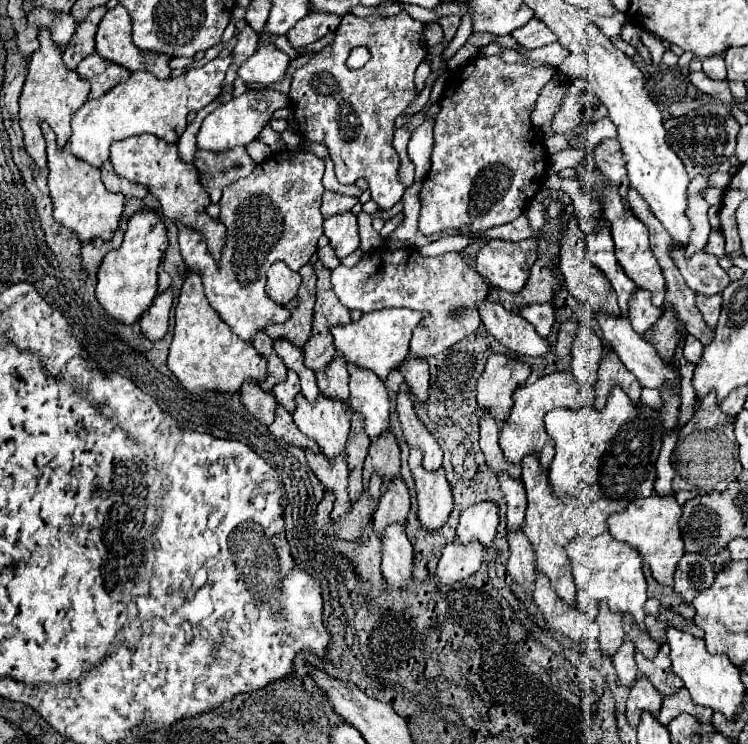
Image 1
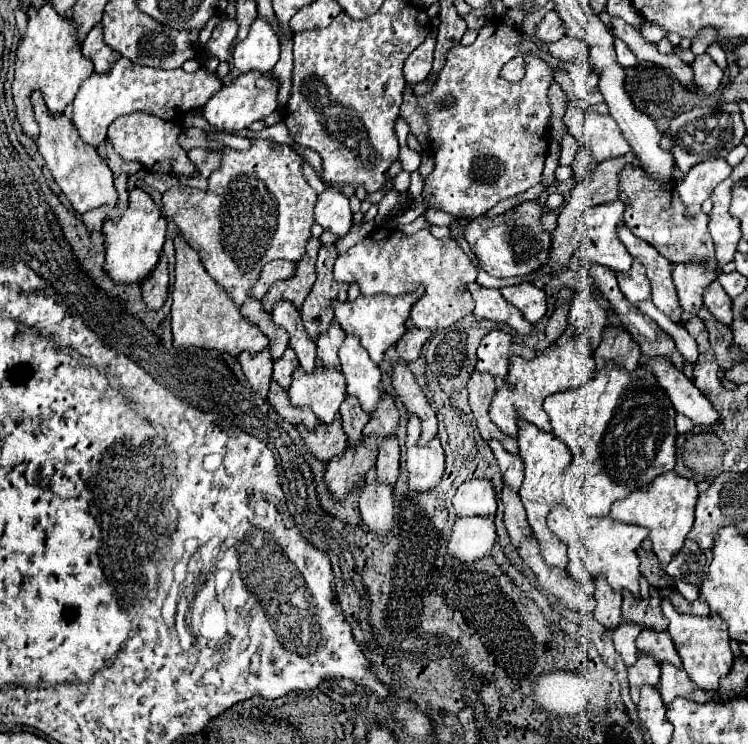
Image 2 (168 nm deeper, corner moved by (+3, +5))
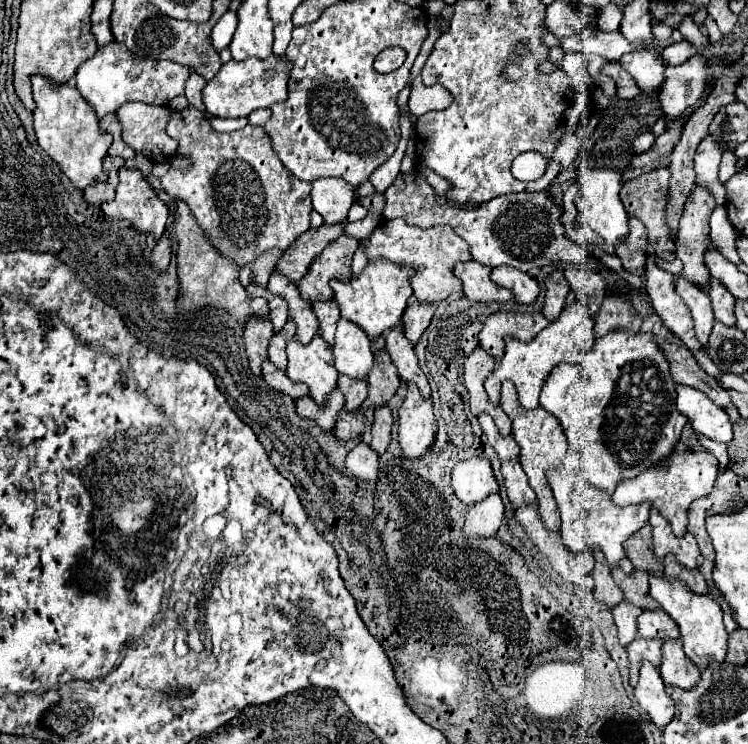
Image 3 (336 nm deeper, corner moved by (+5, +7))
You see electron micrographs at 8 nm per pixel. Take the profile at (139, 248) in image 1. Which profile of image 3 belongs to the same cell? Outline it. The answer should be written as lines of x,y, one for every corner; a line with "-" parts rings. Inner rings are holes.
119,169
119,185
117,185
117,195
113,201
103,203
101,209
105,215
109,217
121,217
131,221
131,227
143,235
153,235
155,239
159,239
163,235
167,217
169,217
169,209
165,207
165,203
155,195
155,191
149,187
149,183
145,181
145,177
137,171
137,169

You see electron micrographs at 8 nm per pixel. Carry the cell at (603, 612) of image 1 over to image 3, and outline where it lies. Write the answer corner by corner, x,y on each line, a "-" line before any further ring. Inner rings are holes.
595,553
593,579
595,579
595,589
593,589
595,601
607,605
609,609
613,609
615,605
619,605
623,601
623,593
615,585
613,577
611,577
611,567
607,565
603,553

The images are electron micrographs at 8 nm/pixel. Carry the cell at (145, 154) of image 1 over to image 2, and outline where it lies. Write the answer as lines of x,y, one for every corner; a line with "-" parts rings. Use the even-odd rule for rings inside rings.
141,113
115,119
107,131
107,137
113,143
113,149
127,161
139,161
153,173
197,175
197,169
187,157
187,151
177,143
177,135
179,135
179,125
157,119
155,115
141,115

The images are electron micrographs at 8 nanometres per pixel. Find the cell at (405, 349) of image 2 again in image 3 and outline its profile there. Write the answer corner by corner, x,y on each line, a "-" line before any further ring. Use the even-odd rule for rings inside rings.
415,299
409,301
409,305
403,313
403,331
413,345
417,345
419,337
429,327
431,317
435,313
435,307
437,305
419,305

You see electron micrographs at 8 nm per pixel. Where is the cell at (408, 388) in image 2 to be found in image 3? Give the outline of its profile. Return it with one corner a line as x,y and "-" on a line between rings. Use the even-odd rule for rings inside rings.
401,327
391,329
391,333
387,335
385,341
387,341
387,353
389,353
391,361
393,361
395,367
397,367
401,381
417,385
419,391
421,391
421,395
423,395
423,399
431,397
427,377
425,377
425,373
419,369
419,363
417,363
413,345
411,345
411,343
407,341
407,337
403,335
403,329
401,329

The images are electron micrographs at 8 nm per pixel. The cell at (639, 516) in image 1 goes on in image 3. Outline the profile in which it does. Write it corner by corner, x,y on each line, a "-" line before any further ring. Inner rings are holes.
687,423
683,433
681,433
681,441
679,441
675,453
671,453
671,457
667,457
667,461
661,461
659,465
643,471
639,477
619,483
611,499
617,507
649,503
653,509
659,511
659,515
663,515
671,523
675,537
683,537
687,533
687,509
689,509
689,505
695,499
711,493
717,475
719,475
717,473
717,459
697,443
693,429

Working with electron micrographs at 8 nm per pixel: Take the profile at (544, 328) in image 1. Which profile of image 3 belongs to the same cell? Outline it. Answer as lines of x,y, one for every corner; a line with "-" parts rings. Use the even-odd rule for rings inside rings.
495,267
491,271
491,281
503,289
509,289
515,295
515,301
523,305
533,305
539,295
537,281
519,269

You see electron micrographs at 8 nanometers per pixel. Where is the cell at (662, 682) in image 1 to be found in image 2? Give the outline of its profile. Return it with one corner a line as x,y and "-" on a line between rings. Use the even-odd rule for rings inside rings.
645,627
637,637
637,649
641,653
657,657
659,661
671,661
675,667
681,669
681,657
677,655
673,641
669,639
669,631
653,631

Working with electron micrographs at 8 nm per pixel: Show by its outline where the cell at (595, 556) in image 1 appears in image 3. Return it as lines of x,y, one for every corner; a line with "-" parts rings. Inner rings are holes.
549,471
547,473
547,481
549,481
549,487
553,491
553,497
555,497
555,503
557,503
557,511
561,515
561,537
563,539
583,539
583,547
589,549
589,551
595,551
599,549
605,559
609,561
609,567
617,567
621,559
625,559
625,547
623,543
633,535
637,533
641,527
645,527
649,523
649,507
647,505
629,505
627,509
617,509
617,505
611,501
611,497
595,487
591,487
585,479
581,477
575,477
575,475
569,475
565,471

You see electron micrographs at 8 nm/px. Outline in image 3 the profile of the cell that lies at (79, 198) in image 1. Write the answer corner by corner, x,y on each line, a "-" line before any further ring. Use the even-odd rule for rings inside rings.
39,75
31,77
31,89
37,103
33,117
39,147
61,167
63,175
79,191
85,191
97,181
107,181
103,159
107,157
111,137
107,137
107,133
99,133
99,119
95,117
95,111
83,101
83,97
79,97
79,91
69,83
51,87
49,81

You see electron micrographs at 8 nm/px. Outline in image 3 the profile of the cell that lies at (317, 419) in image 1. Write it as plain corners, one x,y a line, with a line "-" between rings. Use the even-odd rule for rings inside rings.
319,335
309,345
299,345
295,337
287,343
287,377
295,383
305,383
317,405
327,403
327,395
337,389
339,371
335,369
333,353

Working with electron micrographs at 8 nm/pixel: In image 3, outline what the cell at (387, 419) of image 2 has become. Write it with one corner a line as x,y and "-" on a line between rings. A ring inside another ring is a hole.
385,351
375,355
375,365
367,377
367,383
369,383
369,397
363,403
363,411
385,407
395,395
397,387
401,385
397,369

